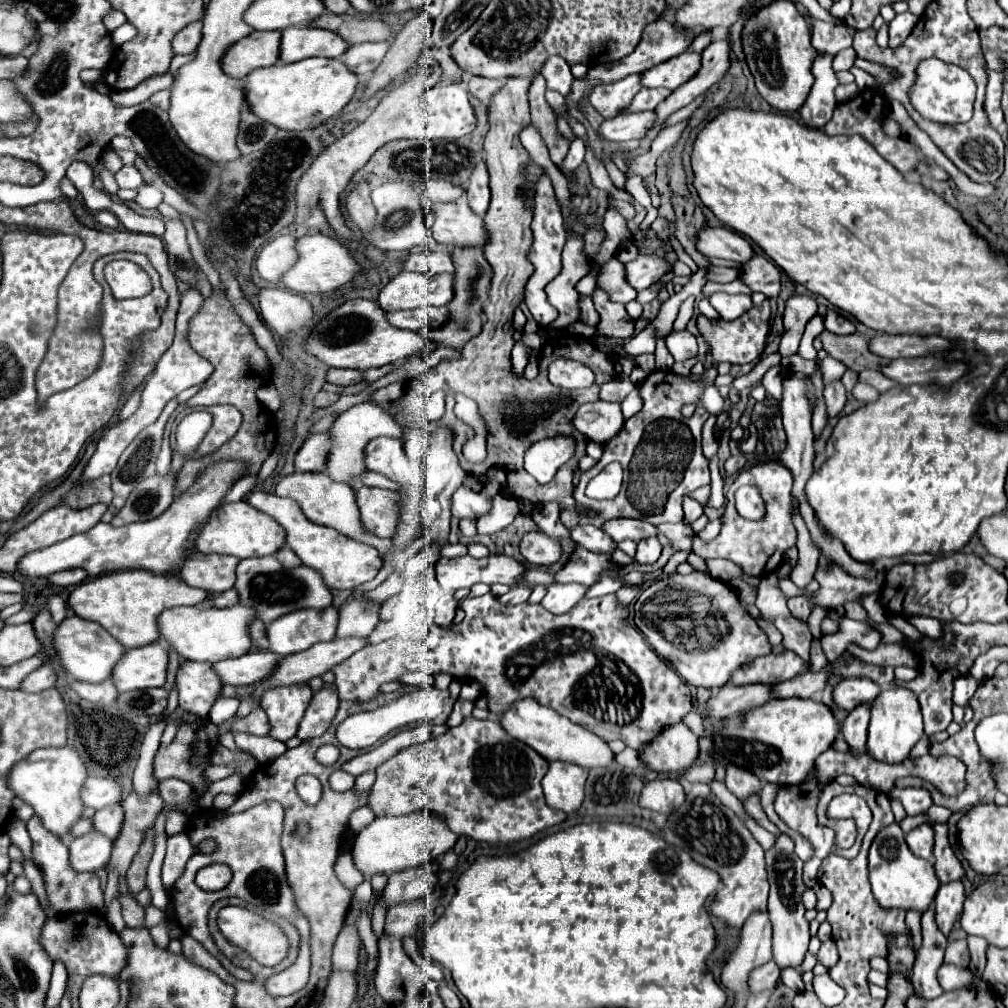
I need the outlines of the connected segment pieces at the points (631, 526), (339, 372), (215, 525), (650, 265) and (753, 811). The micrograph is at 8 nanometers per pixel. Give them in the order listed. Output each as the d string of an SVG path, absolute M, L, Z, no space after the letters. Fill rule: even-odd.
M631 517L609 519L609 521L605 521L605 523L601 525L601 529L603 529L615 543L621 543L621 541L625 541L625 539L639 541L639 539L657 535L657 529L655 529L653 525L649 525L649 521L631 519Z
M329 369L327 371L327 377L325 377L327 383L333 383L333 385L355 385L361 381L361 371L353 371L353 369Z
M239 501L239 503L223 505L213 511L195 547L203 553L221 553L221 555L233 555L237 559L245 559L245 557L275 555L283 547L283 541L285 541L285 529L281 529L277 521L271 521L271 517L265 517L265 513L253 509L247 501Z
M641 253L635 261L625 263L625 279L635 291L641 291L651 287L669 269L671 265L663 257L657 257L655 253Z
M759 795L747 797L747 799L743 801L743 809L745 809L745 813L747 813L749 817L755 819L757 825L761 825L763 829L767 829L769 833L773 833L773 835L781 833L781 831L767 819L767 815L765 815L765 811L763 811L763 807L761 807L761 797L759 797Z

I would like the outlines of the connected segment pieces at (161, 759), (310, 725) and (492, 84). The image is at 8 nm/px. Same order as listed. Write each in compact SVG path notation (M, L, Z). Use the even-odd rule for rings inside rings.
M181 725L177 731L177 737L169 747L159 747L153 767L155 767L155 777L157 779L181 779L187 781L205 793L207 787L203 787L203 769L205 767L193 767L189 763L189 753L191 753L191 741L195 737L195 731L189 725Z
M331 689L317 691L299 723L297 737L311 739L311 737L319 737L321 733L325 733L325 729L329 729L337 713L337 705L339 705L337 691L331 691Z
M473 75L473 78L468 82L468 90L485 104L490 101L491 95L494 95L506 82L507 77L486 78Z

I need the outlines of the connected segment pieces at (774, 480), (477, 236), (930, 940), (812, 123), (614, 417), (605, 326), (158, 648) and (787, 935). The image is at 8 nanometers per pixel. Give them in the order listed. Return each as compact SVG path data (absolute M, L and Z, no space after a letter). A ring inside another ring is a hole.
M755 465L751 469L743 469L737 473L733 483L727 487L727 509L725 509L725 527L713 541L701 541L697 535L693 535L693 553L701 559L713 559L713 557L727 557L735 561L747 575L761 577L767 573L767 561L773 557L773 565L779 565L783 561L785 549L793 547L797 541L797 531L791 523L791 485L793 477L787 469L779 465ZM741 485L757 485L763 493L763 499L767 503L767 515L761 521L749 521L743 519L735 509L735 491Z
M421 195L421 203L431 221L431 229L437 243L443 245L485 245L485 227L481 215L473 213L463 199L455 203L433 203L427 195Z
M933 905L921 915L921 931L923 943L917 951L917 961L911 973L911 983L915 987L915 995L923 999L935 999L943 995L943 989L937 981L937 969L943 963L943 953L947 947L947 937L939 931L935 923Z
M817 51L817 57L811 67L815 83L813 83L805 103L799 109L799 115L807 127L821 129L831 119L833 109L837 107L835 87L839 85L839 81L835 77L831 61L833 61L833 57Z
M595 401L595 403L581 405L571 423L587 439L603 445L605 441L609 441L609 437L613 437L623 427L623 415L619 403Z
M601 289L595 291L593 303L595 303L597 313L601 315L601 321L599 321L597 331L591 337L591 341L595 341L597 337L625 341L633 335L633 325L629 323L629 315L625 311L625 305L609 301L609 297Z
M163 643L129 649L113 671L119 691L163 687L167 681L167 649Z
M785 833L775 837L775 845L765 851L767 873L769 873L769 921L773 925L773 961L783 967L799 967L809 945L809 923L805 921L805 907L801 903L801 893L805 891L801 879L803 861L795 855L795 843Z

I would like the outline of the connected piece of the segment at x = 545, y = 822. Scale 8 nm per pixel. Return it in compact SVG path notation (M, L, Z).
M467 717L461 725L447 729L447 733L429 739L421 745L411 745L399 751L395 757L377 767L375 785L369 791L367 807L375 817L383 815L405 815L417 809L433 809L443 813L447 825L459 835L473 837L487 843L515 843L533 837L545 827L553 827L565 819L565 813L551 809L545 803L541 779L547 773L547 759L543 759L535 749L507 735L499 721Z

